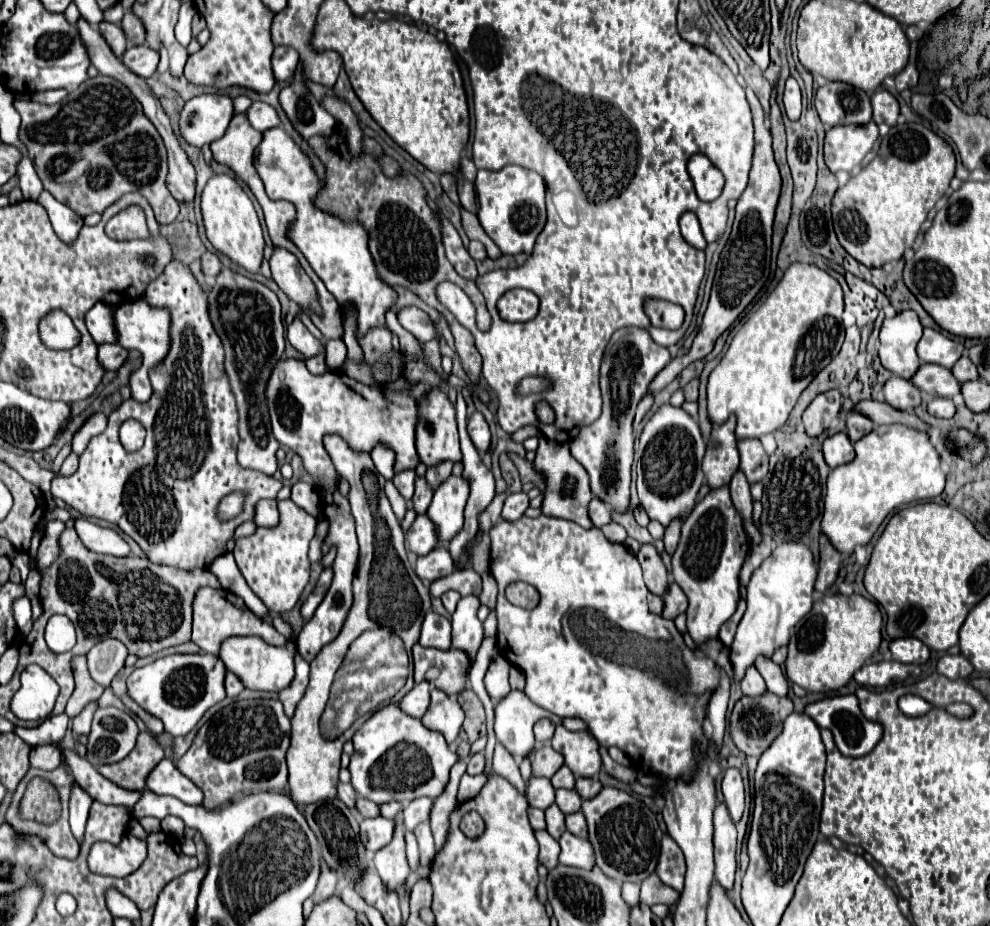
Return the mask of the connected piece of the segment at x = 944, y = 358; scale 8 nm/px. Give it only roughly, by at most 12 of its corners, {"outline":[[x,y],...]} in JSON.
{"outline":[[924,328],[916,352],[922,362],[944,368],[964,346],[934,328]]}

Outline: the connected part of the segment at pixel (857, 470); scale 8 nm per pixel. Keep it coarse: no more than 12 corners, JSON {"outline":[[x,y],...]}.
{"outline":[[874,426],[826,482],[842,554],[900,504],[944,492],[928,434]]}

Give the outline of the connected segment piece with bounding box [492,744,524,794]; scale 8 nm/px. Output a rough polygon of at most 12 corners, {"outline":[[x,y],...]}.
{"outline":[[496,744],[492,768],[524,794],[516,760]]}

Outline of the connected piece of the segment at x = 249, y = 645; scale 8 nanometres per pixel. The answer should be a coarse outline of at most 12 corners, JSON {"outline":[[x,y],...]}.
{"outline":[[232,636],[220,658],[244,688],[280,692],[294,676],[294,644]]}

